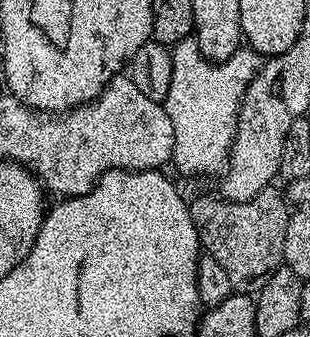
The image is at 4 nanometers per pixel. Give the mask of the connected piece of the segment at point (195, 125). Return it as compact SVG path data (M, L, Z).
M193 38L172 45L171 51L171 90L167 90L163 103L175 130L172 167L177 167L185 176L220 173L228 165L229 151L233 148L241 99L261 69L262 57L252 48L242 46L225 60L208 60Z

